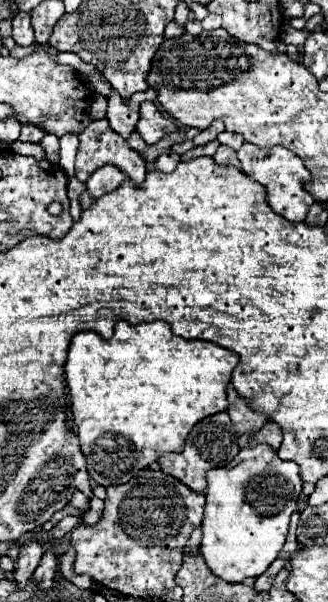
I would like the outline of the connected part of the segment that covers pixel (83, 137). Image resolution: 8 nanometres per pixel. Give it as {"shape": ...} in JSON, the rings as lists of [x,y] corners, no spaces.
{"shape":[[[93,120],[81,134],[79,134],[79,152],[75,158],[75,178],[87,182],[87,178],[101,166],[113,164],[117,166],[133,184],[141,184],[147,174],[147,162],[139,156],[139,152],[131,150],[127,142],[109,128],[107,120]]]}

